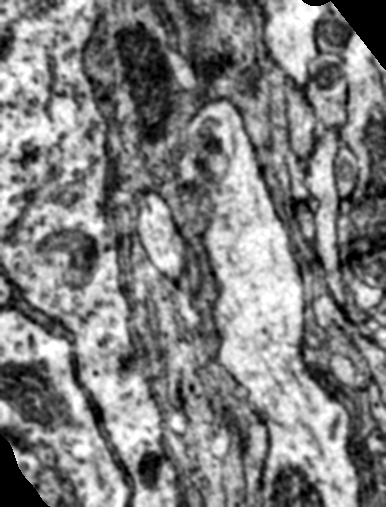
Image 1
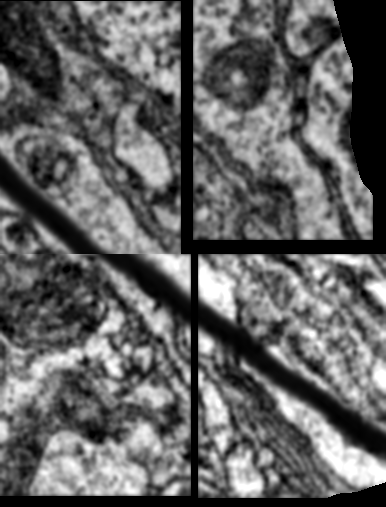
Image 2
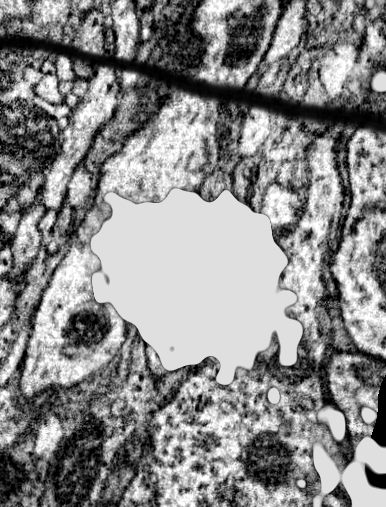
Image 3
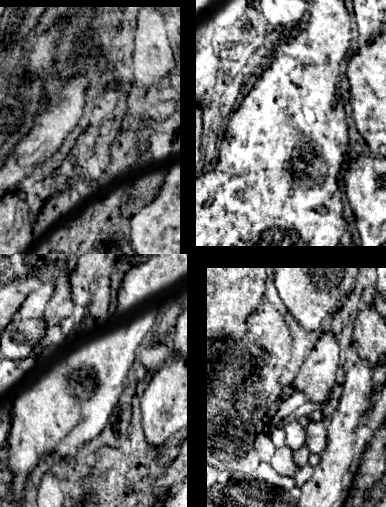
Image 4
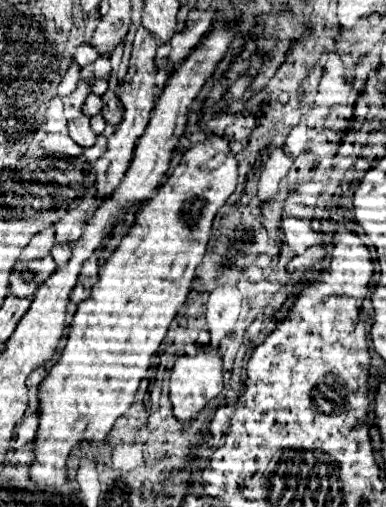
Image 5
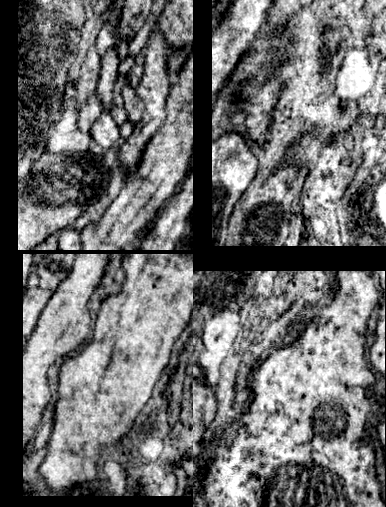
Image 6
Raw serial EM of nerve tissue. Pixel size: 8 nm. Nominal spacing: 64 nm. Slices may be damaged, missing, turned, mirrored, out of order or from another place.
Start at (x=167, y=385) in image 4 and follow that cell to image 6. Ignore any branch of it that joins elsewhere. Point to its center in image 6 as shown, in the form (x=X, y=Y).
(x=193, y=407)

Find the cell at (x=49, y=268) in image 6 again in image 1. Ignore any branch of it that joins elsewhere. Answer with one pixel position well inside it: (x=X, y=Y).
(x=344, y=172)

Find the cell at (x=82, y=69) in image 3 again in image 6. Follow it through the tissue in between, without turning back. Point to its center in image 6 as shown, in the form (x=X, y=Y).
(x=137, y=111)

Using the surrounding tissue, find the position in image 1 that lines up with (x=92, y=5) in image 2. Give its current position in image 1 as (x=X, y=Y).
(x=70, y=91)

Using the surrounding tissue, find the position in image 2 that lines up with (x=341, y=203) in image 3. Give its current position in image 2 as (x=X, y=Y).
(x=331, y=188)

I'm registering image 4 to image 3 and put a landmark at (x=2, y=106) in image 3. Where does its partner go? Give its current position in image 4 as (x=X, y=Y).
(x=230, y=475)

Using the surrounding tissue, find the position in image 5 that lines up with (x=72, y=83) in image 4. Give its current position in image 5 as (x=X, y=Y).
(x=275, y=13)

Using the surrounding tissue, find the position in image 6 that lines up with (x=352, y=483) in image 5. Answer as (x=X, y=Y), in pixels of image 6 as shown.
(x=350, y=500)

